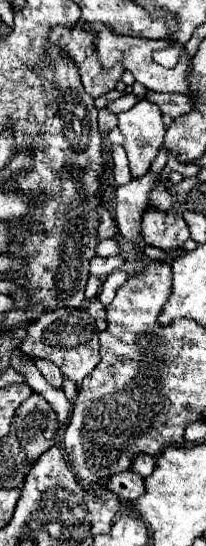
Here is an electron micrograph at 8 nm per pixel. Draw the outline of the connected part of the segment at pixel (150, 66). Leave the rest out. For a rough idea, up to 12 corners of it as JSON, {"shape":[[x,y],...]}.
{"shape":[[94,25],[104,69],[122,63],[150,91],[190,93],[190,55],[174,69],[152,59],[164,39],[142,39]]}

